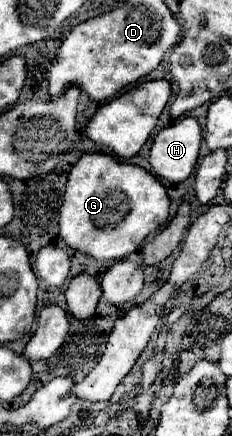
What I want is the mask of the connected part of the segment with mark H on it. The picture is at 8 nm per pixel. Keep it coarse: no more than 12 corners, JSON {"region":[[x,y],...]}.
{"region":[[192,116],[160,130],[154,174],[184,182],[198,162],[202,128]]}

